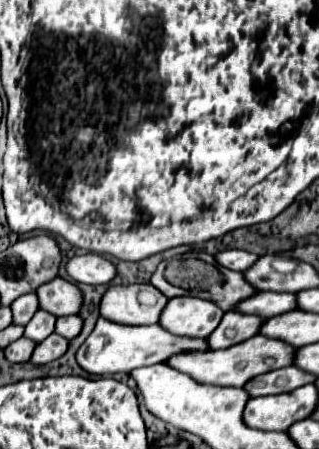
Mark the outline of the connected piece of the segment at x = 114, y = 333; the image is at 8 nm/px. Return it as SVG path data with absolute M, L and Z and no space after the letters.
M98 318L94 330L86 338L86 342L78 350L78 364L88 374L128 374L140 366L152 366L158 362L166 362L170 354L182 350L206 350L206 340L202 338L178 338L166 330L160 330L158 324L152 326L124 326L110 322L106 318Z

